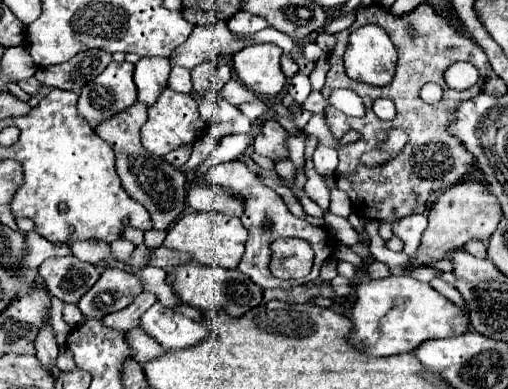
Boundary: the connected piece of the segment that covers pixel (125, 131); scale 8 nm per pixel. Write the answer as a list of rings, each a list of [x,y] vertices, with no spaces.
[[[136,102],[126,112],[120,112],[118,116],[98,124],[96,134],[112,146],[112,150],[116,154],[116,170],[118,170],[124,190],[150,212],[150,218],[152,218],[152,224],[156,230],[166,230],[184,210],[186,178],[178,168],[170,166],[160,156],[152,156],[150,152],[146,152],[142,148],[140,128],[144,126],[146,120],[148,120],[148,104]]]

